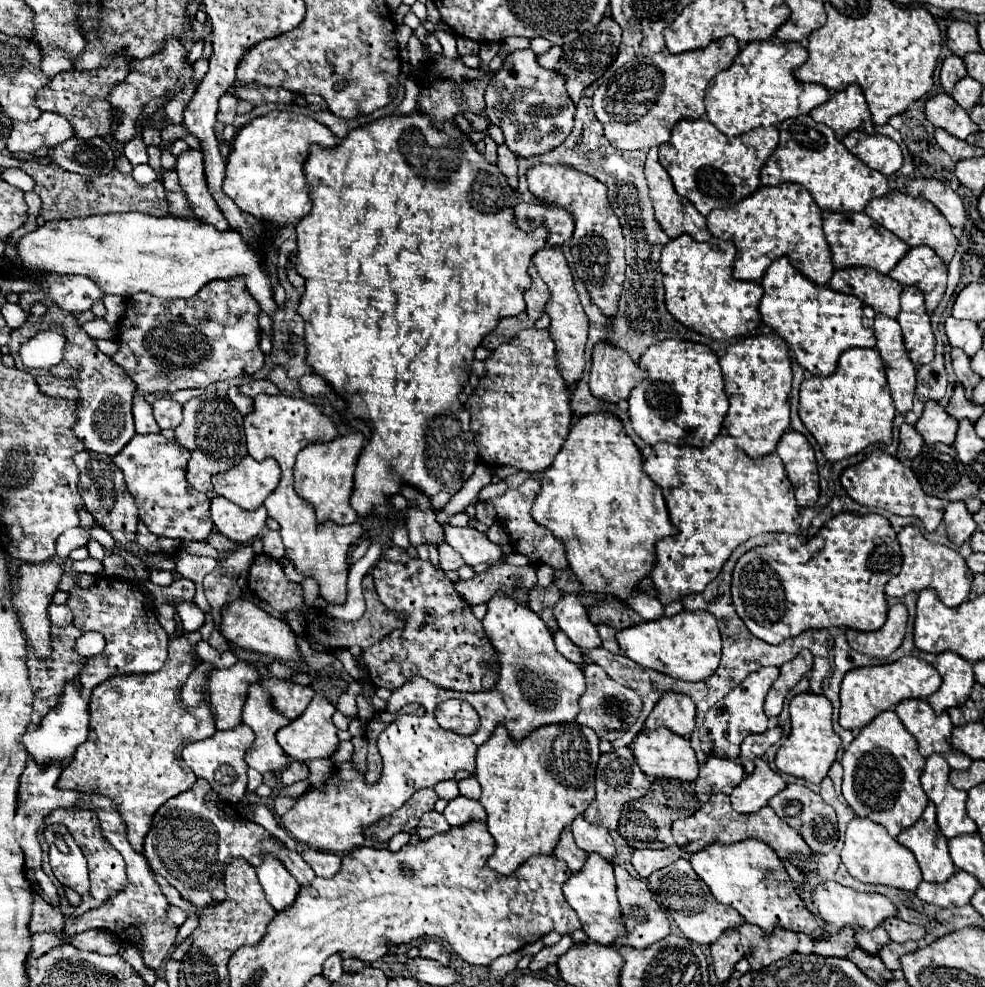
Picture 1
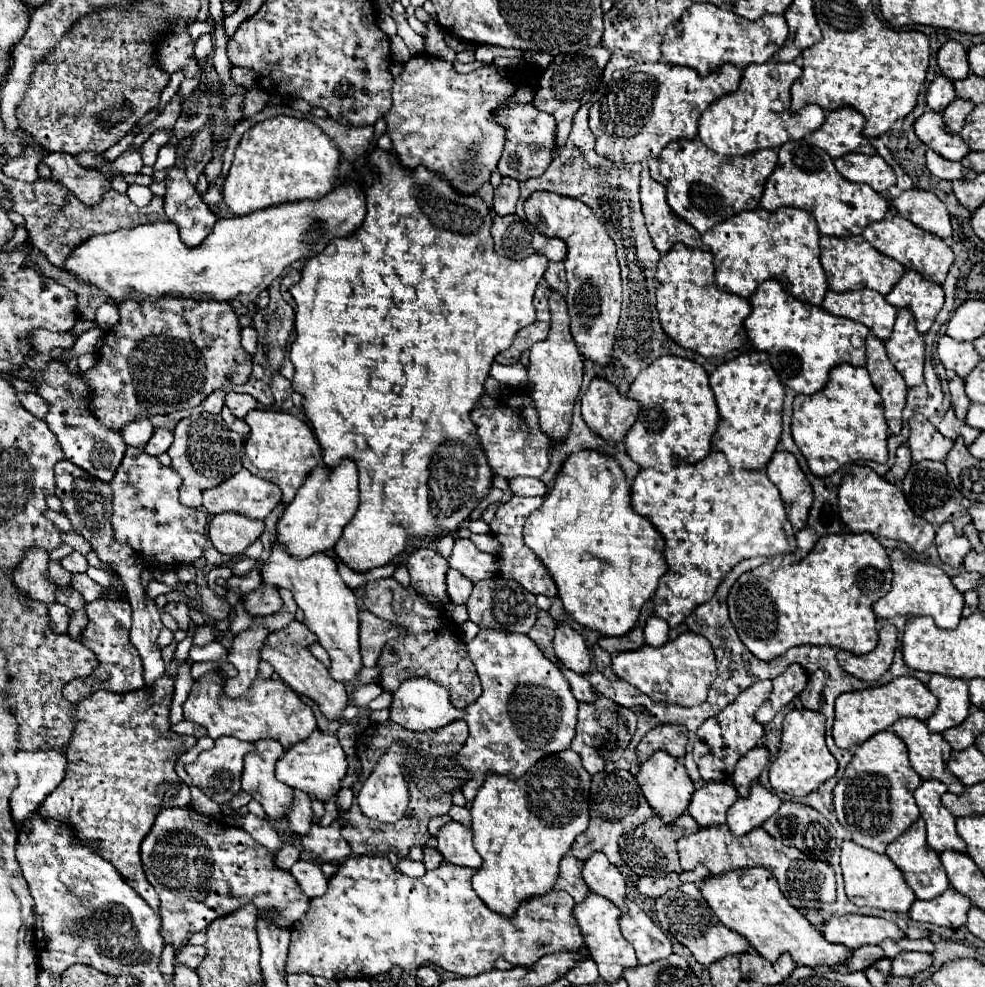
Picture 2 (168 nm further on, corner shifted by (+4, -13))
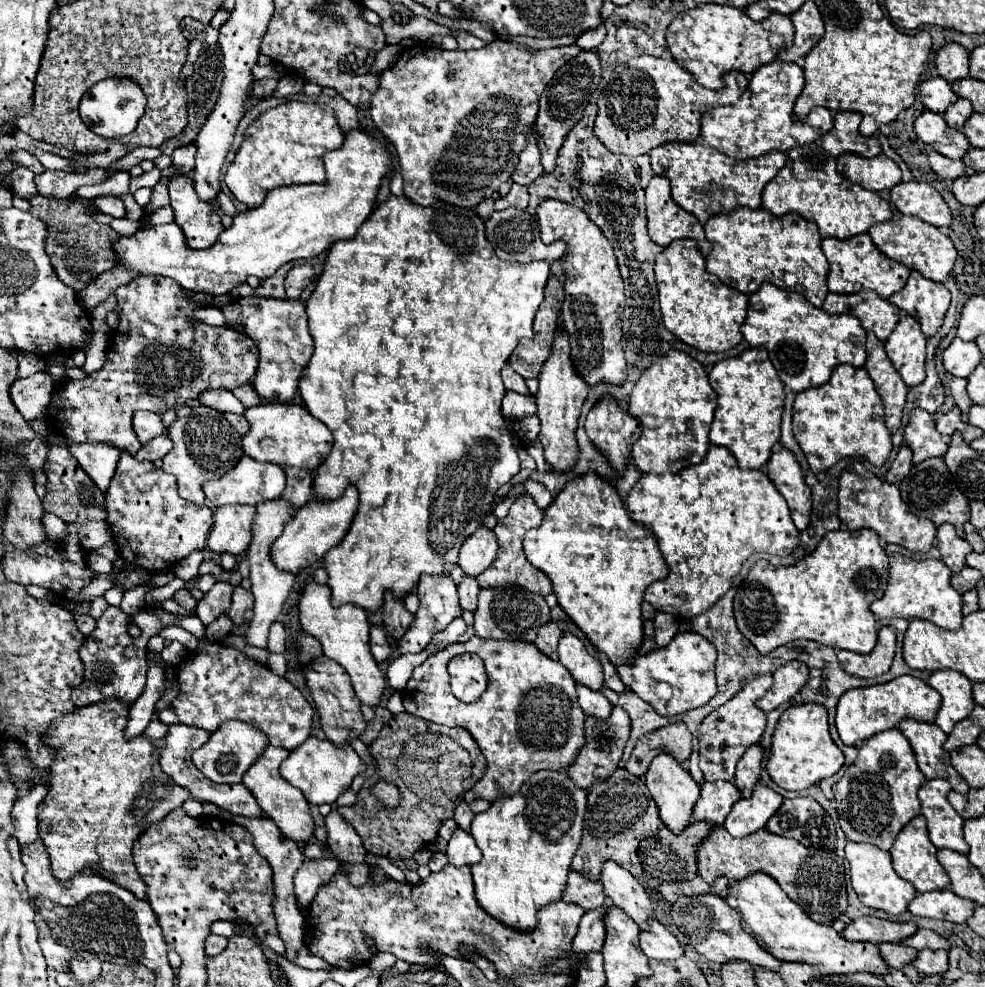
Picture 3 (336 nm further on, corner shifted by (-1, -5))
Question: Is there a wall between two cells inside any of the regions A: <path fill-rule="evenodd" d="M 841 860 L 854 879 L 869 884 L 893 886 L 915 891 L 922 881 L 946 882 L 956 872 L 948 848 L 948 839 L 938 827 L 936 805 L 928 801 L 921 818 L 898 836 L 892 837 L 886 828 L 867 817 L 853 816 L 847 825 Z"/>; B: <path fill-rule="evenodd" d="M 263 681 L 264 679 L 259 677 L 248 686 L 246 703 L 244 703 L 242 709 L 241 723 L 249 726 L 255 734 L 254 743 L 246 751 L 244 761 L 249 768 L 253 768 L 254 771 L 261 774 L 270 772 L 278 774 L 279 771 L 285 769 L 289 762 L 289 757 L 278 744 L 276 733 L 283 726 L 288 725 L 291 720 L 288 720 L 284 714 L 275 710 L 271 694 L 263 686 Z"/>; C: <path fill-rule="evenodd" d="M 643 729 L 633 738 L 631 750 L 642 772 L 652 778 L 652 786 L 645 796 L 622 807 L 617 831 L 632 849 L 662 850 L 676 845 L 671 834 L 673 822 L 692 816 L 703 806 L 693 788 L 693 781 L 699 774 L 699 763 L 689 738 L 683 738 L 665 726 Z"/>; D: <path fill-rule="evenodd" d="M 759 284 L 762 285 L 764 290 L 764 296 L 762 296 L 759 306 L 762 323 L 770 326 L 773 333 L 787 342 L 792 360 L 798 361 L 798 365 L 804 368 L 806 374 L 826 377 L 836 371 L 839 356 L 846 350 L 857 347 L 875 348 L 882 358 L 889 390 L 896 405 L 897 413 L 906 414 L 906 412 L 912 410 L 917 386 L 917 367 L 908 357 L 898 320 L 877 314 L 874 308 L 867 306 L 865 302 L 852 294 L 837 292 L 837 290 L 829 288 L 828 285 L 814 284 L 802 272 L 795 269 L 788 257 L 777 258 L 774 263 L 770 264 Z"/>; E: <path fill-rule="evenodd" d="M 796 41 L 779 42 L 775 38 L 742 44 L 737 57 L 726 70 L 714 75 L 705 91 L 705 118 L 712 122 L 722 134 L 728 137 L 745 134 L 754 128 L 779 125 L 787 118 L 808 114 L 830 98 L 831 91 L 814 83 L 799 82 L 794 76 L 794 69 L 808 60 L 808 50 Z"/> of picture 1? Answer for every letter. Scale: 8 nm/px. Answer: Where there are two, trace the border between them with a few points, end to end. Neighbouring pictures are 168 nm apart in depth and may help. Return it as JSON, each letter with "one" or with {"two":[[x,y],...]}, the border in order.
{"A":{"two":[[894,837],[914,856],[923,880]]},"B":"one","C":{"two":[[652,779],[656,777],[674,777],[692,782]]},"D":{"two":[[877,314],[872,325],[875,347]]},"E":"one"}

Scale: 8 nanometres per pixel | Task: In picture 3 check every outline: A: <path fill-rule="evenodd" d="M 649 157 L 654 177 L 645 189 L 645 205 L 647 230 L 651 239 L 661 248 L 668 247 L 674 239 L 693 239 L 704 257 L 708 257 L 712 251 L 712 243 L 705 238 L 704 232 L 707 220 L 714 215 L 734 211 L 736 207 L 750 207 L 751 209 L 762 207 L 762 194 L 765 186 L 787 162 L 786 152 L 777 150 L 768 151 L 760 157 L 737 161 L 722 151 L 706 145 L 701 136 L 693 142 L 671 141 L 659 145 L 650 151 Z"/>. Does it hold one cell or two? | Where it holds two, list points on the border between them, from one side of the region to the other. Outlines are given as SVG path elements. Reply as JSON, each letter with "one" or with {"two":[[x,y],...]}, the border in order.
{"A":{"two":[[654,175],[661,174],[668,180],[671,197],[685,210],[690,212],[703,226]]}}

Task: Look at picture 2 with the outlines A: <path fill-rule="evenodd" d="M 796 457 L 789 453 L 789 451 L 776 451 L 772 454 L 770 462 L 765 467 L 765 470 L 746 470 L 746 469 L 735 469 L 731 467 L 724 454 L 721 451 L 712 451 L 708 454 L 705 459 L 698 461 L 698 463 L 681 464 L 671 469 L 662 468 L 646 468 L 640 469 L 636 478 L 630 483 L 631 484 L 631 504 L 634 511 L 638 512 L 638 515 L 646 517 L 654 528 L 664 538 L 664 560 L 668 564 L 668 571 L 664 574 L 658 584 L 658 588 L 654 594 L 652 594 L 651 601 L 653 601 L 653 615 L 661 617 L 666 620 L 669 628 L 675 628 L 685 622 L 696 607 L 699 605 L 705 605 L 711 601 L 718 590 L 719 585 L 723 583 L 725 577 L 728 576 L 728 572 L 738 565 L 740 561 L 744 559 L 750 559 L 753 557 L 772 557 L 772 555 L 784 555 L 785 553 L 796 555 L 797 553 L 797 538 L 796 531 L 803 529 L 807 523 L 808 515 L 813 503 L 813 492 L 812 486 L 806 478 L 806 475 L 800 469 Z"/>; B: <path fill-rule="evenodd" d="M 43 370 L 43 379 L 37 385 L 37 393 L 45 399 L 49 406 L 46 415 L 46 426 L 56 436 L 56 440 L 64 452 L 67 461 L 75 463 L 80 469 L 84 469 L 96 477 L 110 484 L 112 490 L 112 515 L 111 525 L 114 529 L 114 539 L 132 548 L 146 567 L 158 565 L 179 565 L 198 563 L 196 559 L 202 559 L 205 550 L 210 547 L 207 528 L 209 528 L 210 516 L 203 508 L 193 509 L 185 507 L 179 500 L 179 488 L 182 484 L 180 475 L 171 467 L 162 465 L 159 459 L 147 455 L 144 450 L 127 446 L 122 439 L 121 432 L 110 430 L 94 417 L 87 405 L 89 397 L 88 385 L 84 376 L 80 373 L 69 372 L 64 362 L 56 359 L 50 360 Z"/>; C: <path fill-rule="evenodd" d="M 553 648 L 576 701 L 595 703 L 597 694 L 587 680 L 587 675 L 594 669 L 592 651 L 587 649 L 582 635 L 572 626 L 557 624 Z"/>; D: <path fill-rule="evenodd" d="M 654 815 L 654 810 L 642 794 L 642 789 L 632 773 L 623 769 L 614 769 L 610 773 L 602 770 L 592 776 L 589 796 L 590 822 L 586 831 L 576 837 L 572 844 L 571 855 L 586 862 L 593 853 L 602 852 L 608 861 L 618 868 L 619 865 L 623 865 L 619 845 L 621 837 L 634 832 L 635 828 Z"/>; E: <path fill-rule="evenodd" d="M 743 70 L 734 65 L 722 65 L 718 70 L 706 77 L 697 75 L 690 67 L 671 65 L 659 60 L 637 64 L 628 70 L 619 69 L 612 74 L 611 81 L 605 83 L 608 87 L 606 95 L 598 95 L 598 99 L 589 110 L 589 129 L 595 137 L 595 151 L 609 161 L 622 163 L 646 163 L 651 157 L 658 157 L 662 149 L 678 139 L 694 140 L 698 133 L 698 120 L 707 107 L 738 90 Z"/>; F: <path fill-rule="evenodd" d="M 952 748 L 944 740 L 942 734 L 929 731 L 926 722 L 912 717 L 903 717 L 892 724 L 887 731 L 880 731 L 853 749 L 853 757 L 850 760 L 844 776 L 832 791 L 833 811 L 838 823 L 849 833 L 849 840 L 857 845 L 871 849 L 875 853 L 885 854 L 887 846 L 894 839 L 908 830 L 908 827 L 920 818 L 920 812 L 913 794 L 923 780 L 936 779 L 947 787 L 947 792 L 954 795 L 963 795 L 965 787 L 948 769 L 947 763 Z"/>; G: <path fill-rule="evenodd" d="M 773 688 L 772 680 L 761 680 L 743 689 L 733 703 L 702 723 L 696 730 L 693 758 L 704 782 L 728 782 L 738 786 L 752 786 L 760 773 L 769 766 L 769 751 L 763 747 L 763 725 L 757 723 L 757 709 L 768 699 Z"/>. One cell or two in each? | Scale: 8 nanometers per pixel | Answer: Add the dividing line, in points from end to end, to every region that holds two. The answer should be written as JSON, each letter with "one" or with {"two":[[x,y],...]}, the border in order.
{"A":{"two":[[765,470],[767,478],[779,492],[787,520],[796,530]]},"B":{"two":[[126,445],[123,457],[109,482]]},"C":{"two":[[559,664],[573,670],[586,676]]},"D":"one","E":"one","F":{"two":[[889,730],[905,744],[908,762],[922,780]]},"G":{"two":[[761,745],[750,749],[735,764],[730,779],[732,782]]}}

